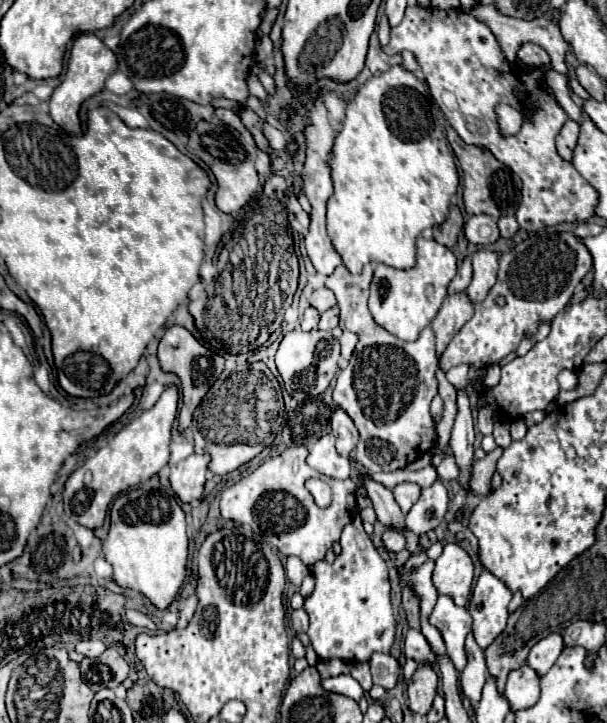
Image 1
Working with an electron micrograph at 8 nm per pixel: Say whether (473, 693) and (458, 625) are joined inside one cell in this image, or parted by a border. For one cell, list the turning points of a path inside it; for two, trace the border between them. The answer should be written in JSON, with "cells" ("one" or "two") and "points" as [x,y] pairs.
{"cells":"two","points":[[459,674],[465,669],[465,666],[467,665],[467,655],[465,652],[464,645],[466,642],[467,634],[469,634],[470,631],[472,631]]}

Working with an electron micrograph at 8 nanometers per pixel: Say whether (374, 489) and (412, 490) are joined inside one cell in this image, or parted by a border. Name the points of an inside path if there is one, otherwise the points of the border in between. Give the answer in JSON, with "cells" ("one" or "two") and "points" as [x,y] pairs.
{"cells":"two","points":[[393,491],[393,496],[395,497],[397,504],[401,507],[401,510],[404,512],[404,515]]}

